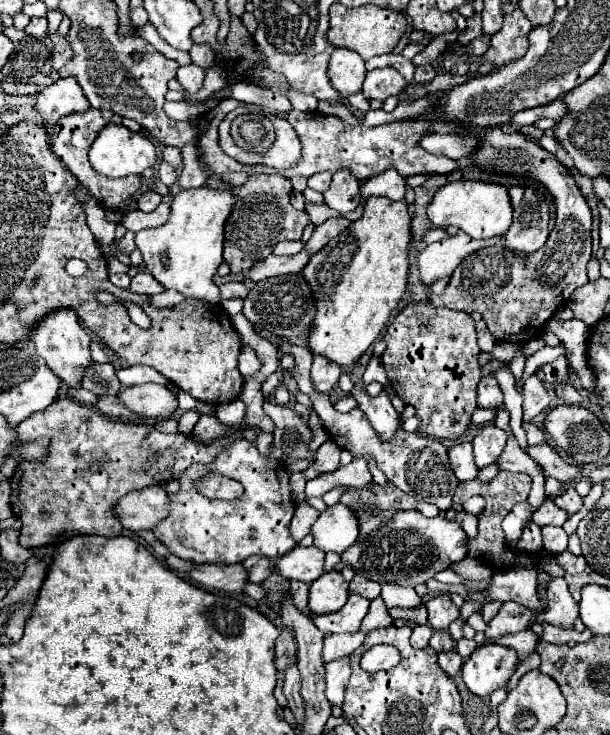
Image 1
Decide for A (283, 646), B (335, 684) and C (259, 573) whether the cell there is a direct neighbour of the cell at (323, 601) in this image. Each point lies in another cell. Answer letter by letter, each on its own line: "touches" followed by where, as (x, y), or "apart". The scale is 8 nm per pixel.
A: apart
B: apart
C: apart

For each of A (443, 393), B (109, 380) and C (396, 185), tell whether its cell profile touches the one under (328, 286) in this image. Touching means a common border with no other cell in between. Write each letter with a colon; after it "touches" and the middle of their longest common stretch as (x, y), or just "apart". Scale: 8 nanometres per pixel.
A: touches (385, 325)
B: apart
C: touches (386, 197)

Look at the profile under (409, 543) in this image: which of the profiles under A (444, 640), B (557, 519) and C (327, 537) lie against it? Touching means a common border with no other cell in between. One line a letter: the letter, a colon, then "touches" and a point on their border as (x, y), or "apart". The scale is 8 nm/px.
A: apart
B: apart
C: touches (349, 545)

